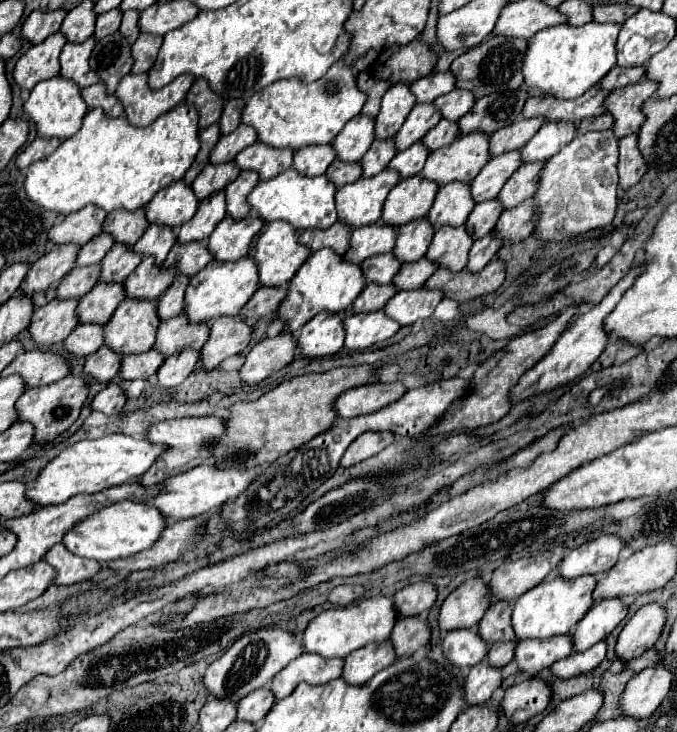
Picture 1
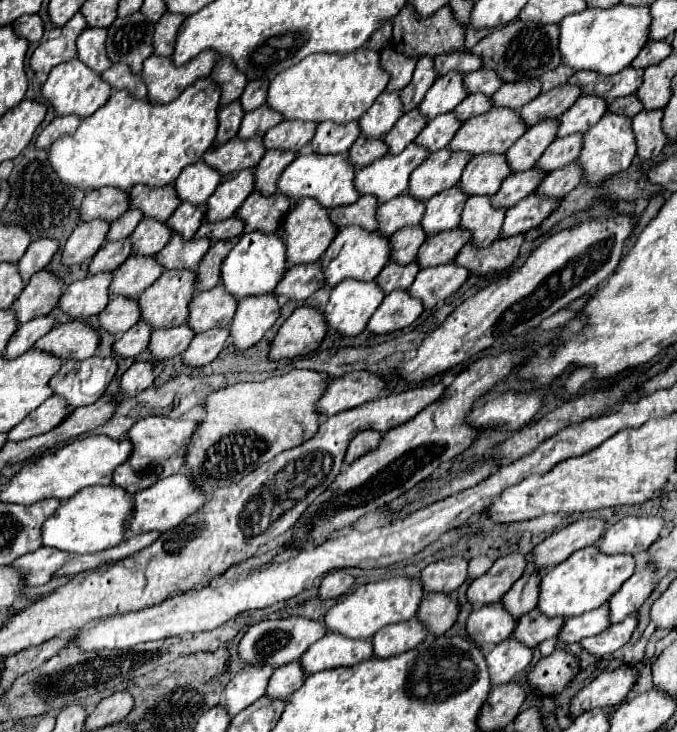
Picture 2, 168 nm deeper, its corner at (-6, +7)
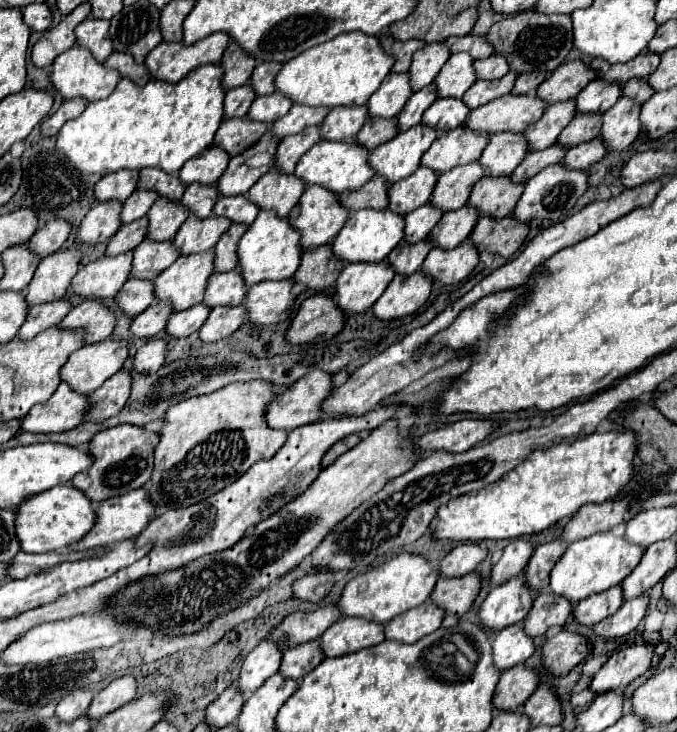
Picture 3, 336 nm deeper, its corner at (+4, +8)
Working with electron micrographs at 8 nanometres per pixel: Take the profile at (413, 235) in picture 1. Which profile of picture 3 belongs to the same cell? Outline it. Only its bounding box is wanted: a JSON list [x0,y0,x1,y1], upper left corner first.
[431,161,485,211]

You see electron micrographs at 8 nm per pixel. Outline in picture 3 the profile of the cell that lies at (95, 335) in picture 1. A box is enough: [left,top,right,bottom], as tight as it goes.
[117,277,153,315]

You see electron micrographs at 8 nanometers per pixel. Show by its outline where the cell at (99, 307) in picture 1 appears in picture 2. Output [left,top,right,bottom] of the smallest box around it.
[109,256,163,298]

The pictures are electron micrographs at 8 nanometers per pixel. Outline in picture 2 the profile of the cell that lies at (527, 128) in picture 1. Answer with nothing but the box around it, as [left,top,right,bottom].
[521,86,581,126]

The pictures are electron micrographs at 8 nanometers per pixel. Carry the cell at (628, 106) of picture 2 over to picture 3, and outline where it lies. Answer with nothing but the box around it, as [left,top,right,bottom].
[623,77,653,103]

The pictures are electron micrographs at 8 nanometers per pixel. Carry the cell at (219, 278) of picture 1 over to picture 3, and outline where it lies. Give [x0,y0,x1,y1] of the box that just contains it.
[239,211,303,285]

